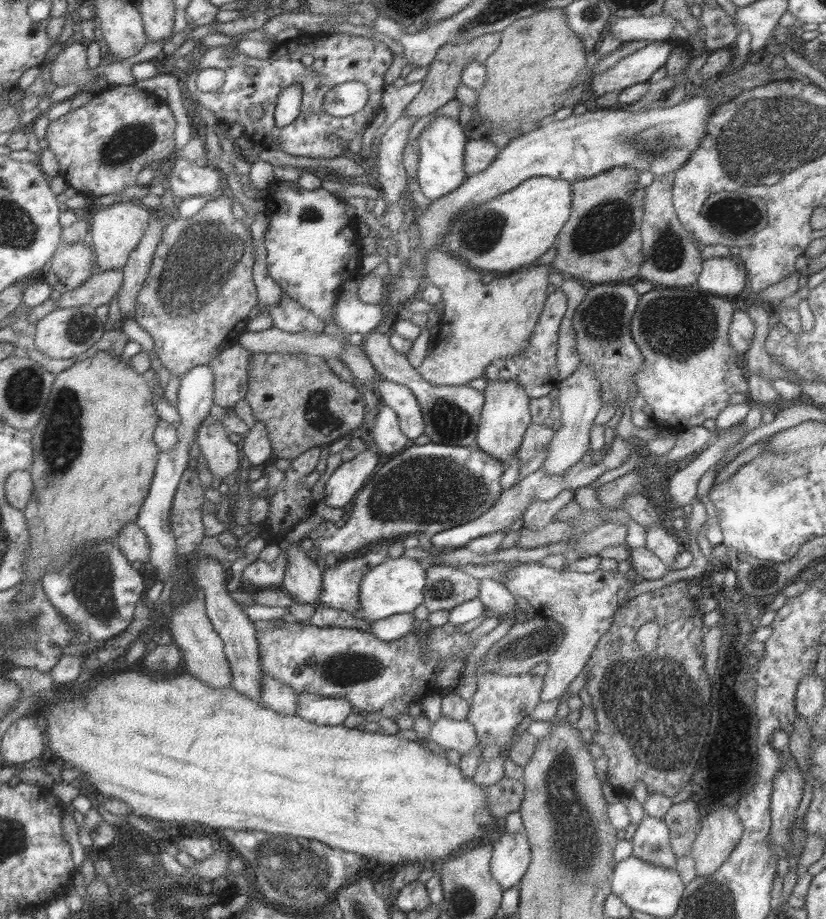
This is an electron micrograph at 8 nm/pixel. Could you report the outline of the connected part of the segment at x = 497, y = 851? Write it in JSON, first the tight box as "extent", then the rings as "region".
{"extent":[490,833,530,890],"region":[[[508,833],[492,836],[490,858],[491,876],[502,890],[520,885],[520,878],[530,861],[530,846],[524,833]]]}

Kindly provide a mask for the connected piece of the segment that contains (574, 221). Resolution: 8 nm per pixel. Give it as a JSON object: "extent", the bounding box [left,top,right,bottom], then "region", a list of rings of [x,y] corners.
{"extent":[551,166,646,284],"region":[[[614,166],[591,178],[572,184],[571,213],[561,228],[555,258],[551,262],[554,271],[585,284],[634,281],[642,264],[640,224],[642,223],[643,199],[646,179],[631,167]]]}

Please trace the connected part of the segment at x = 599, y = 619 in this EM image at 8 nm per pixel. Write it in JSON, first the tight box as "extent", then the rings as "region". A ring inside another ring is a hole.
{"extent":[500,561,637,700],"region":[[[541,561],[531,564],[516,564],[504,572],[500,583],[514,596],[527,600],[529,606],[545,613],[564,628],[564,635],[551,656],[545,660],[547,672],[542,676],[542,690],[539,700],[553,700],[569,687],[569,682],[585,670],[585,663],[596,647],[599,637],[611,626],[612,616],[617,604],[636,583],[637,579],[630,574],[618,571],[603,571],[596,568],[591,573],[555,569],[554,566],[543,566]]]}

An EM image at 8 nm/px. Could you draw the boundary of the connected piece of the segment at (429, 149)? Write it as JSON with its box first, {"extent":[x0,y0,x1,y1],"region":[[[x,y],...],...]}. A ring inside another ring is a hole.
{"extent":[416,116,468,203],"region":[[[439,116],[419,133],[417,140],[419,156],[416,180],[426,203],[455,190],[467,176],[464,169],[464,148],[468,138],[463,135],[458,120]]]}

